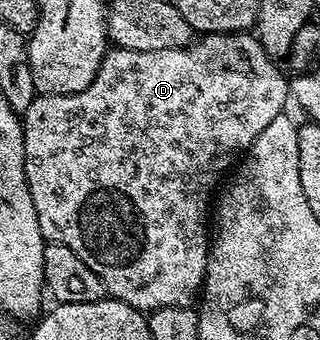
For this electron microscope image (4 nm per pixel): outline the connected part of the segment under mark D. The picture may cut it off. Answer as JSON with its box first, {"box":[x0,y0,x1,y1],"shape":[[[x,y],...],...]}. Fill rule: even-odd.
{"box":[21,32,289,312],"shape":[[[240,32],[237,34],[205,34],[196,37],[188,46],[182,46],[181,48],[165,48],[164,50],[158,50],[157,52],[137,52],[136,50],[121,50],[118,48],[108,49],[101,60],[97,76],[93,80],[93,84],[89,84],[89,88],[85,88],[81,92],[73,92],[72,94],[39,94],[33,100],[33,104],[29,104],[29,108],[21,115],[21,121],[23,123],[23,147],[25,148],[25,176],[27,177],[27,183],[29,184],[29,196],[33,196],[33,208],[37,208],[37,224],[41,224],[41,232],[43,233],[44,239],[46,239],[47,242],[65,244],[65,248],[73,248],[73,252],[77,252],[77,256],[81,256],[81,260],[85,260],[85,264],[89,264],[89,268],[93,268],[93,272],[97,272],[97,276],[101,276],[101,280],[105,284],[105,288],[110,297],[120,298],[125,304],[134,306],[136,310],[150,312],[152,310],[160,310],[161,308],[173,308],[174,306],[191,306],[192,303],[194,303],[194,298],[196,301],[196,299],[200,297],[204,281],[207,277],[209,207],[213,202],[213,194],[211,198],[211,189],[213,189],[215,185],[217,185],[216,187],[220,185],[219,174],[225,173],[224,175],[226,175],[228,171],[236,165],[240,155],[251,147],[253,140],[257,140],[257,136],[261,136],[261,131],[265,129],[272,120],[277,120],[279,114],[284,113],[286,106],[283,105],[285,105],[286,102],[289,102],[288,75],[267,55],[265,48],[259,42],[258,37],[251,32]]]}

